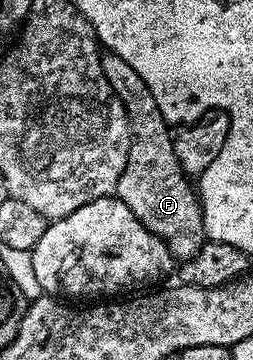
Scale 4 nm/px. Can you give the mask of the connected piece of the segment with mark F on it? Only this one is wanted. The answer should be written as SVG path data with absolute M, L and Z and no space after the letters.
M110 53L104 54L101 69L117 98L125 105L131 126L129 157L121 173L121 181L117 181L115 195L122 203L129 205L129 209L133 209L133 217L137 217L137 221L141 221L145 229L152 231L169 248L176 260L192 259L203 248L205 242L203 209L192 180L183 172L177 161L172 128L165 121L165 117L161 117L161 109L157 109L157 101L153 101L153 93L149 93L149 85L145 85L145 81L141 81L139 74L129 69L129 65L121 61L121 57Z

